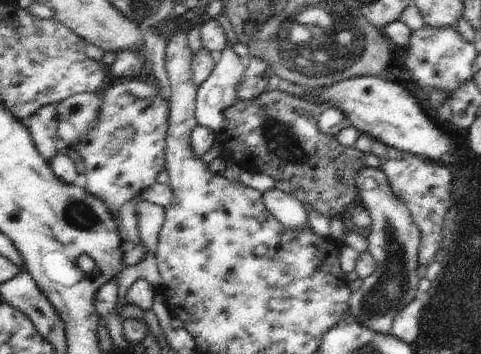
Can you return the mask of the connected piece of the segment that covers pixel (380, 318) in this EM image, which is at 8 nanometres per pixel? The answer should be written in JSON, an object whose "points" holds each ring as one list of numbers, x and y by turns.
{"points":[[362,166,356,172,356,188,358,188,358,202,370,214,370,234,366,238,366,252,372,254,376,262,376,272,370,278,362,280,360,290,352,292,350,296,350,314,356,316,360,324,372,328,380,334,390,334,394,316,408,306,418,294,418,246,420,246,420,230,414,224,410,210,392,194,388,178,382,170]]}

